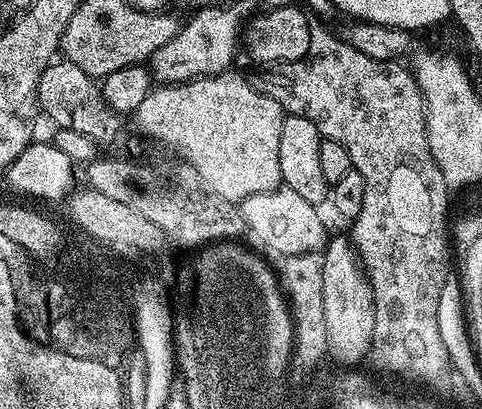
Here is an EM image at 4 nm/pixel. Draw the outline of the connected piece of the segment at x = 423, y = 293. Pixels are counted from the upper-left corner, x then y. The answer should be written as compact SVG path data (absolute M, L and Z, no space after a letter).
M311 22L308 34L311 37L308 51L302 59L291 63L282 63L275 66L274 71L266 79L264 90L271 95L283 109L283 112L291 115L303 115L316 125L316 129L321 133L323 139L340 141L344 149L348 149L351 168L359 171L364 177L364 206L360 208L360 217L352 220L354 235L352 242L354 250L358 252L358 258L366 272L366 278L370 281L370 288L374 294L374 324L372 325L372 339L370 341L369 358L374 358L374 363L382 371L387 371L390 375L399 375L402 379L419 379L426 387L434 387L441 379L449 377L451 364L448 353L445 351L444 343L440 339L440 331L437 327L437 303L440 299L441 287L446 281L448 270L446 270L446 245L448 249L448 223L446 227L446 211L442 208L441 199L448 194L448 188L442 170L436 165L436 161L430 152L428 145L428 133L426 132L426 106L422 90L418 88L418 82L414 80L413 70L409 66L401 67L403 64L398 61L385 63L376 61L372 57L364 57L360 49L352 49L342 40L341 34L329 31L325 27L325 22Z

